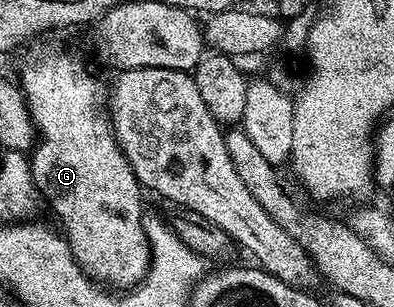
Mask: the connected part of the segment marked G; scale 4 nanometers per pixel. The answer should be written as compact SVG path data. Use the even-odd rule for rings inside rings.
M34 43L28 49L29 57L21 64L21 80L19 79L21 93L25 95L39 137L31 152L33 181L37 183L38 193L44 199L45 196L49 199L54 214L61 219L63 235L69 241L71 254L79 262L81 269L98 284L110 289L135 288L149 273L151 255L149 238L145 233L146 213L141 212L143 189L131 162L117 144L111 112L107 107L107 84L99 77L92 76L88 66L73 58L67 51L55 44L41 43ZM76 88L81 88L81 105L77 112L68 112L65 107L76 98Z

